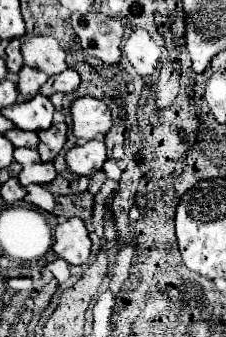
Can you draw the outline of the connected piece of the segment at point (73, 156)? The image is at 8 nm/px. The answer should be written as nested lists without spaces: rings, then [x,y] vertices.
[[[97,139],[79,143],[73,149],[69,149],[65,155],[67,167],[77,175],[93,175],[103,167],[105,159],[107,159],[105,141],[97,141]]]

